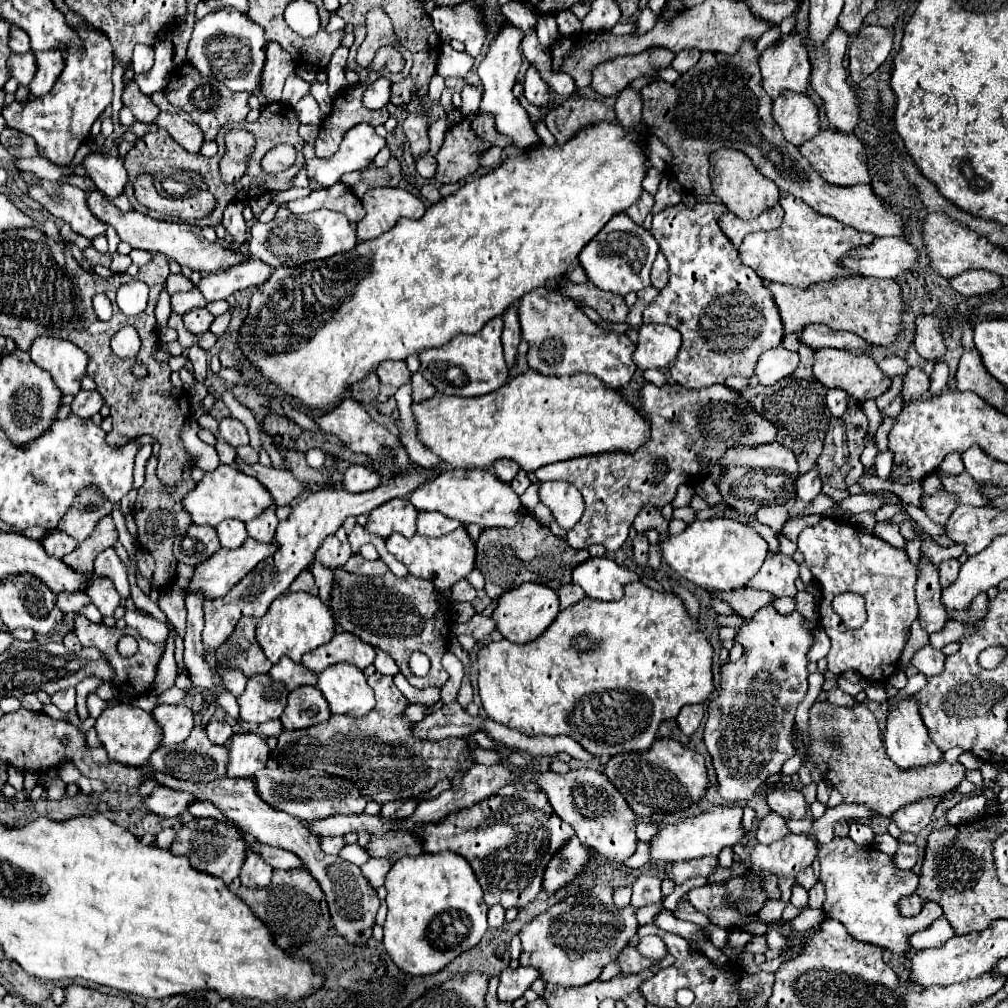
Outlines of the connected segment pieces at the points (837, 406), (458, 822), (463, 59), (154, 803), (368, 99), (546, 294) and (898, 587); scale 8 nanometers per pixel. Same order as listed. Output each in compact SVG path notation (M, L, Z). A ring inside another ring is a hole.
M830 389L826 395L826 403L828 403L828 409L832 411L832 415L842 417L848 409L848 393L844 389Z
M520 787L512 797L494 795L494 797L486 799L486 801L480 801L480 803L468 807L468 809L460 809L458 813L450 813L450 815L446 817L446 821L440 821L438 825L426 825L426 829L418 829L418 833L414 833L414 835L418 837L418 841L422 841L422 847L426 849L426 853L454 851L454 853L462 855L462 857L472 865L472 869L474 869L474 873L476 873L476 877L478 877L478 881L480 881L480 885L482 885L482 889L484 889L484 903L486 903L486 905L496 905L496 903L500 903L502 907L510 909L510 907L524 907L524 905L528 905L528 903L540 893L540 889L542 889L542 877L544 877L546 865L550 863L552 855L558 853L558 849L560 849L562 845L566 845L566 841L568 841L570 837L574 837L574 829L572 829L568 823L564 823L564 821L550 809L550 803L548 803L548 799L546 799L546 795L544 795L542 791L528 791L528 789Z
M442 45L440 57L438 57L438 73L442 77L456 77L466 79L466 74L472 69L474 59L466 53L454 51L450 45Z
M156 787L148 797L142 799L144 807L150 813L160 815L160 817L176 817L192 801L194 801L194 797L190 793L180 793L180 791L174 791L170 787Z
M386 77L376 79L366 91L364 91L364 105L368 109L382 109L390 103L390 81Z
M546 287L534 289L520 299L520 325L522 339L528 343L528 365L542 375L574 375L592 373L612 389L624 387L636 365L632 361L634 343L624 333L612 333L592 323L574 301L562 293L552 293Z
M824 517L814 527L806 527L798 535L798 549L804 555L806 567L812 571L818 589L820 627L830 637L830 651L826 655L828 669L834 675L856 671L868 681L886 683L896 671L900 651L906 643L910 625L918 619L918 605L914 597L916 567L904 549L896 549L876 535L856 531L848 523ZM844 591L864 597L868 619L860 629L850 629L842 623L840 615L832 611L832 599Z

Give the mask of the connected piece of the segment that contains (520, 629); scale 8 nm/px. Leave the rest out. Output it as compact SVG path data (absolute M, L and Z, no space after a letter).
M520 585L518 589L512 589L510 593L504 593L500 597L500 605L494 611L494 621L498 625L498 631L514 641L514 643L528 643L536 637L540 637L546 627L556 619L560 613L560 601L558 593L552 589L546 589L542 585Z

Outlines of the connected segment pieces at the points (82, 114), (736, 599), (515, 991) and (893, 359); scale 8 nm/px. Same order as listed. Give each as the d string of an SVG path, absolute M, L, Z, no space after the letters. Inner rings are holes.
M80 27L76 33L82 39L82 47L66 47L64 69L54 83L54 89L46 97L32 97L26 103L12 101L2 109L8 129L22 131L36 141L38 155L56 163L70 165L78 147L88 143L92 123L112 101L112 45L108 37L94 27Z
M748 585L744 589L734 589L734 591L714 591L712 595L726 601L732 607L732 611L744 619L752 617L760 607L774 601L774 595L770 595L766 591L752 589Z
M518 967L518 969L504 969L500 975L498 985L498 999L500 1001L514 1001L524 995L526 989L532 987L532 983L540 979L538 969L534 967Z
M890 355L878 361L878 367L888 375L888 377L896 377L896 375L904 375L908 371L908 363L898 357L898 355Z

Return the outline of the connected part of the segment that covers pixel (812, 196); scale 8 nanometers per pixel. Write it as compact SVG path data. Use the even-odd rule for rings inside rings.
M744 41L742 49L734 55L702 53L700 61L682 73L676 83L656 79L642 89L642 119L650 125L650 129L654 129L654 135L670 147L674 157L670 175L676 177L688 193L712 195L708 157L716 149L732 147L746 151L764 177L772 179L782 191L802 197L818 213L876 237L902 237L904 231L900 217L886 203L882 203L882 199L878 199L870 185L830 185L812 169L798 147L786 143L770 113L772 99L762 89L758 57L756 47L750 45L750 41Z

